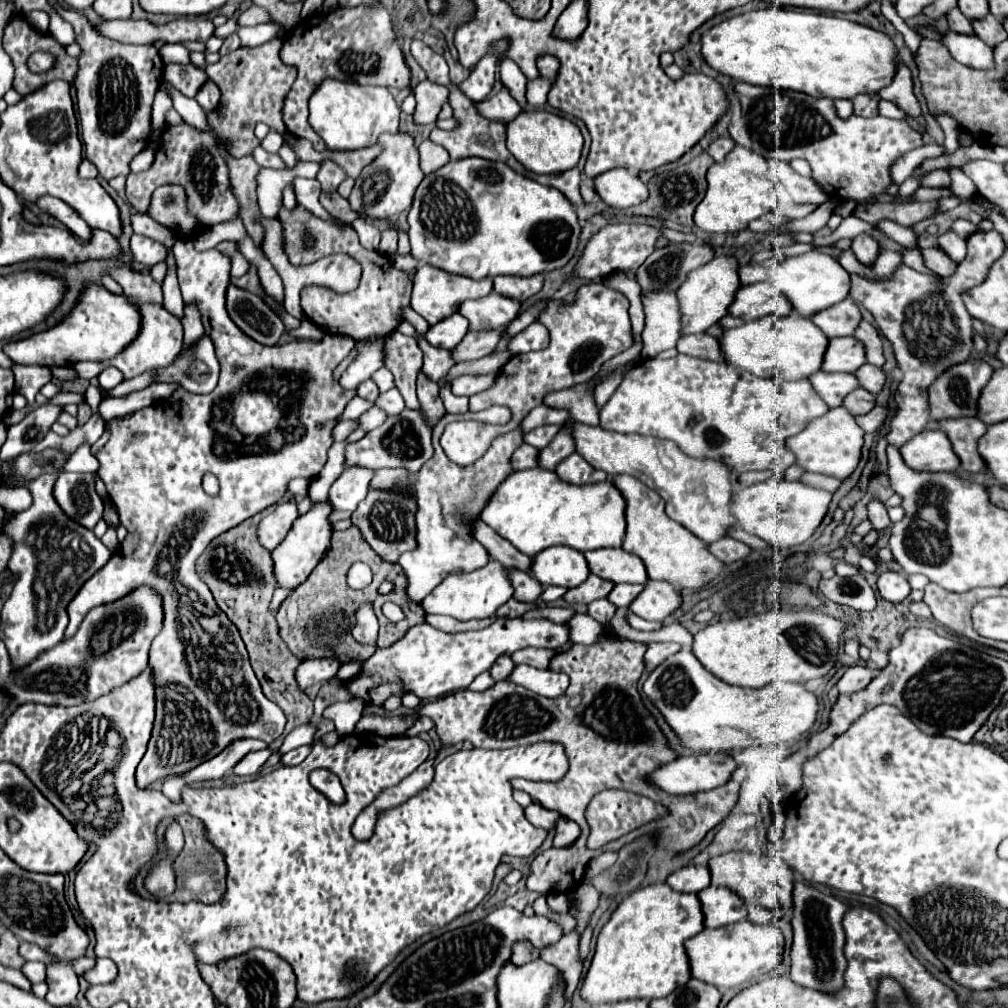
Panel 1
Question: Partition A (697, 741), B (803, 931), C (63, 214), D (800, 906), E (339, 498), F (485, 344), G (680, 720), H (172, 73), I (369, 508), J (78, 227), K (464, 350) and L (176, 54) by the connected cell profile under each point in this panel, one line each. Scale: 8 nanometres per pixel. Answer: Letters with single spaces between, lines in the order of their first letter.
A G
B D
C J
E
F K
H
I
L

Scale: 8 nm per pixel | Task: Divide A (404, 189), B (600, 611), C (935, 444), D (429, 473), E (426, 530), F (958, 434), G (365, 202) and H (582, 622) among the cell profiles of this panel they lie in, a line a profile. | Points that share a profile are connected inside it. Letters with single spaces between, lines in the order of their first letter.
A G
B
C
D E
F
H

